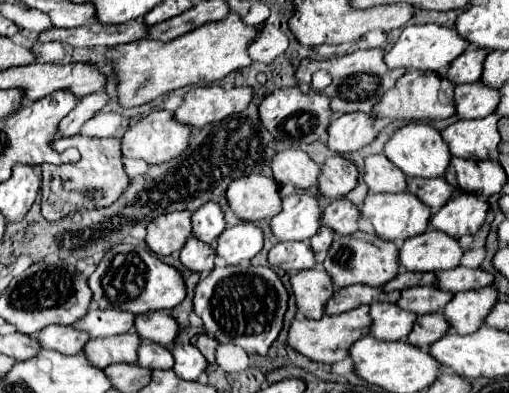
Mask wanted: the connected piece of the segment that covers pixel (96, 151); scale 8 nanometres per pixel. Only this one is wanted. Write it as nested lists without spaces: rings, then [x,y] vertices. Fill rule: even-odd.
[[[61,137],[51,143],[55,151],[65,151],[65,147],[75,147],[81,153],[79,163],[69,165],[41,165],[41,215],[47,221],[59,221],[73,209],[101,209],[115,203],[129,185],[129,177],[123,171],[123,155],[119,139],[91,139],[91,137]]]

